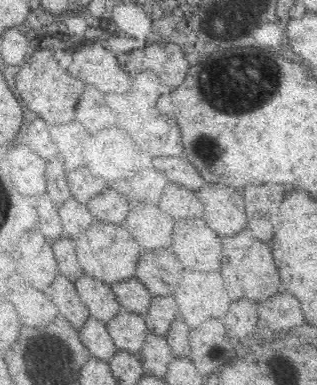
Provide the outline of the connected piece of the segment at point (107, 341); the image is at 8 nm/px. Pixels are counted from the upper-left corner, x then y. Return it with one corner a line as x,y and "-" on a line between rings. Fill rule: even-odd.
90,319
80,330
76,331
79,340
85,344
91,356
108,360
119,348
113,343
107,330
107,324
103,321

